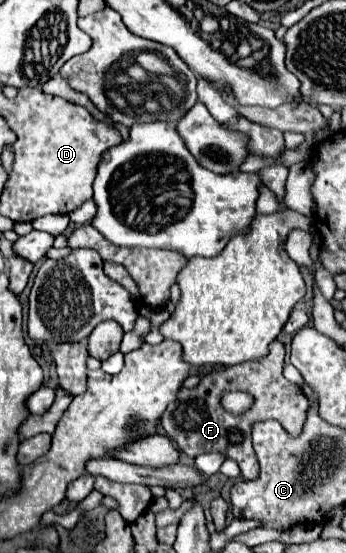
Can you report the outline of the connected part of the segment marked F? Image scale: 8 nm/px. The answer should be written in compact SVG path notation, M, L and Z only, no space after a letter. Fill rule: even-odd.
M273 342L269 344L269 356L263 360L205 374L195 388L181 388L161 418L161 426L167 438L171 438L177 448L191 458L203 452L223 452L239 464L241 476L245 480L255 480L259 476L259 462L251 446L251 424L273 418L279 420L285 430L289 430L289 436L299 436L307 416L307 400L301 394L301 388L283 376L283 366L285 346L283 342ZM225 392L247 392L255 398L255 406L243 414L231 414L221 406L221 396Z

